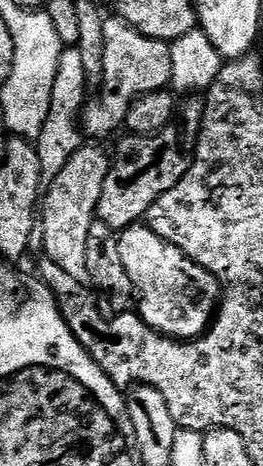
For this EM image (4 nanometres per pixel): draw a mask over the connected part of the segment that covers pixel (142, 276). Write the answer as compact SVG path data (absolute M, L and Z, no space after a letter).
M135 224L129 226L119 233L120 240L120 260L124 263L124 272L128 272L128 280L136 292L136 298L142 301L142 310L140 316L148 323L151 323L155 330L163 332L174 332L178 322L186 322L191 318L192 321L198 322L206 314L206 305L210 302L210 285L212 279L210 273L200 264L196 264L176 244L168 244L156 232L152 232L149 226L145 224Z

